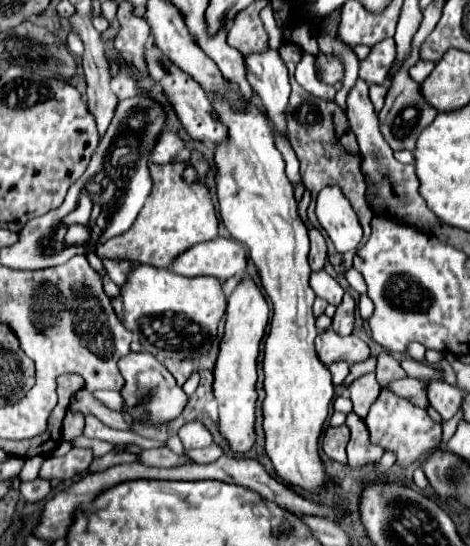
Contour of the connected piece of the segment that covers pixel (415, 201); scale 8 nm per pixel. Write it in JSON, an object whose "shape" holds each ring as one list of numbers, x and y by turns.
{"shape":[[357,80,355,88,349,92,347,96,347,118,351,124,351,130,357,136,359,142,359,150,361,150,361,174,365,178,367,190,373,192,377,190,377,194,381,194,381,200,377,204,379,210,373,210,373,214,377,216,389,216,393,222,401,222,401,220,417,220,413,226,415,230,421,232,429,232,435,224,439,224,437,216,427,208,425,200,419,194,419,178,415,174,415,166,413,164,401,164,395,160,393,150,389,148,389,144,383,140,383,134,379,132,379,122,377,122,377,112,373,110,373,104,369,100,369,84,363,80]]}

